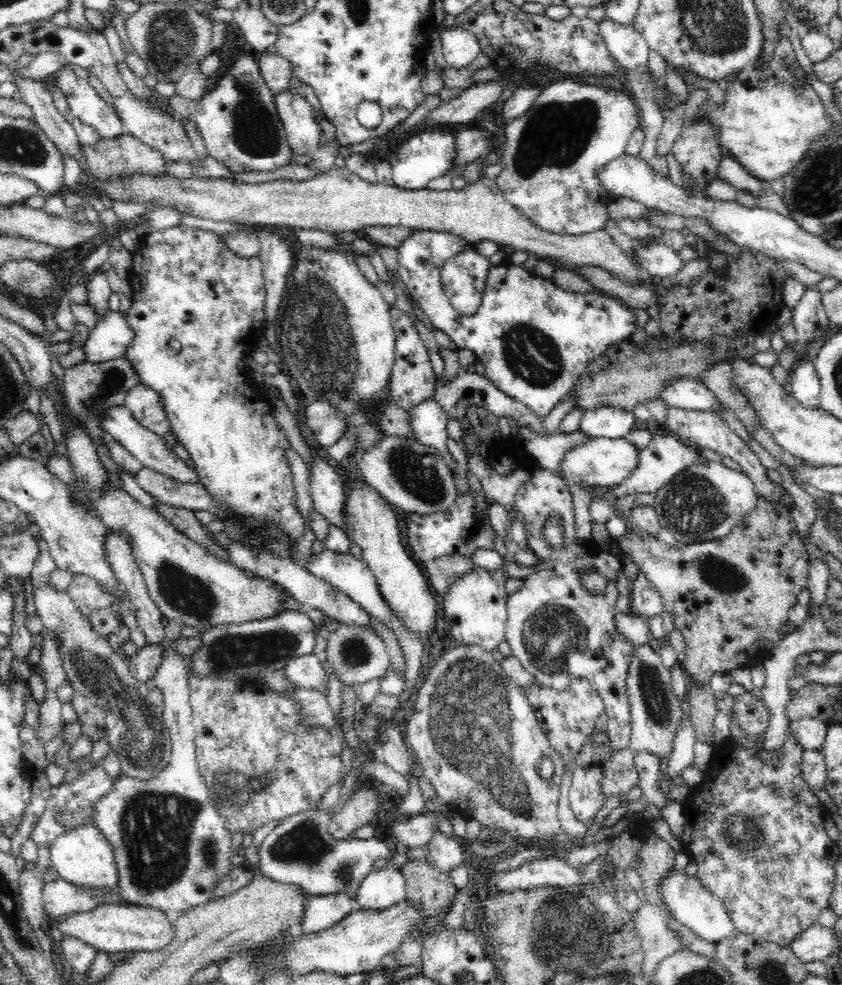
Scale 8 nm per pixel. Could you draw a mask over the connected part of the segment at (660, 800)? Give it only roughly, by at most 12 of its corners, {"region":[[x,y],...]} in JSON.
{"region":[[634,753],[645,802],[661,811],[669,798],[658,787],[660,759]]}

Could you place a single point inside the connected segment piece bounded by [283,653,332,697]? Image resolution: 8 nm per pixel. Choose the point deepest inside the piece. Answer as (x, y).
(306, 671)

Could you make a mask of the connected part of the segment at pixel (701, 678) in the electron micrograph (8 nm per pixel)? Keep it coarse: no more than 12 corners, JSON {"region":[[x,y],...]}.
{"region":[[790,508],[724,538],[611,538],[681,630],[696,741],[711,676],[758,666],[788,633],[808,548]]}

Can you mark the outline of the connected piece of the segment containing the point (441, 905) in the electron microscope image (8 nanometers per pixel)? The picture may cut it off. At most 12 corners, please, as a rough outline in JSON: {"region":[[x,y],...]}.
{"region":[[419,860],[403,862],[405,900],[422,918],[451,906],[458,889],[448,873]]}

